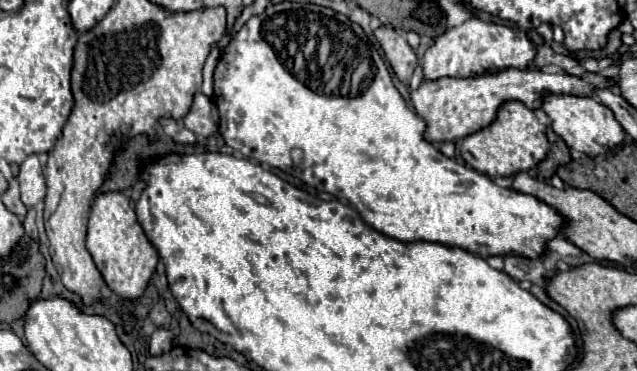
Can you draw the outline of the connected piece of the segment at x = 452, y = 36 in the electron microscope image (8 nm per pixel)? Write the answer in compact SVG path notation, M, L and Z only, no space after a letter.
M470 17L462 25L448 29L434 41L434 45L426 49L422 69L424 79L428 81L436 81L440 77L476 77L488 71L500 71L504 67L526 69L532 65L534 55L536 55L534 43L520 29Z

